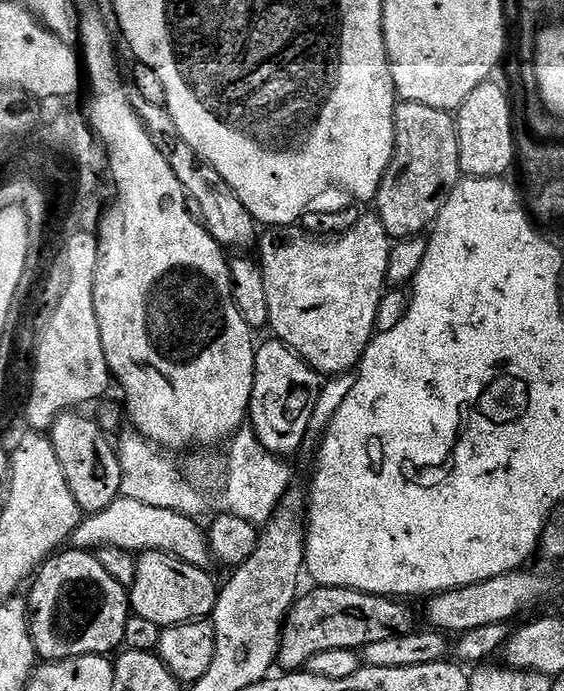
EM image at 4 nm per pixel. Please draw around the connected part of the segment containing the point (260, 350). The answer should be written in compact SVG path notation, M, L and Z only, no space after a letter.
M269 338L256 348L256 373L252 376L252 396L248 399L250 427L261 448L273 454L296 452L304 440L304 431L312 420L312 403L316 400L317 373L301 358L295 348L283 340Z

